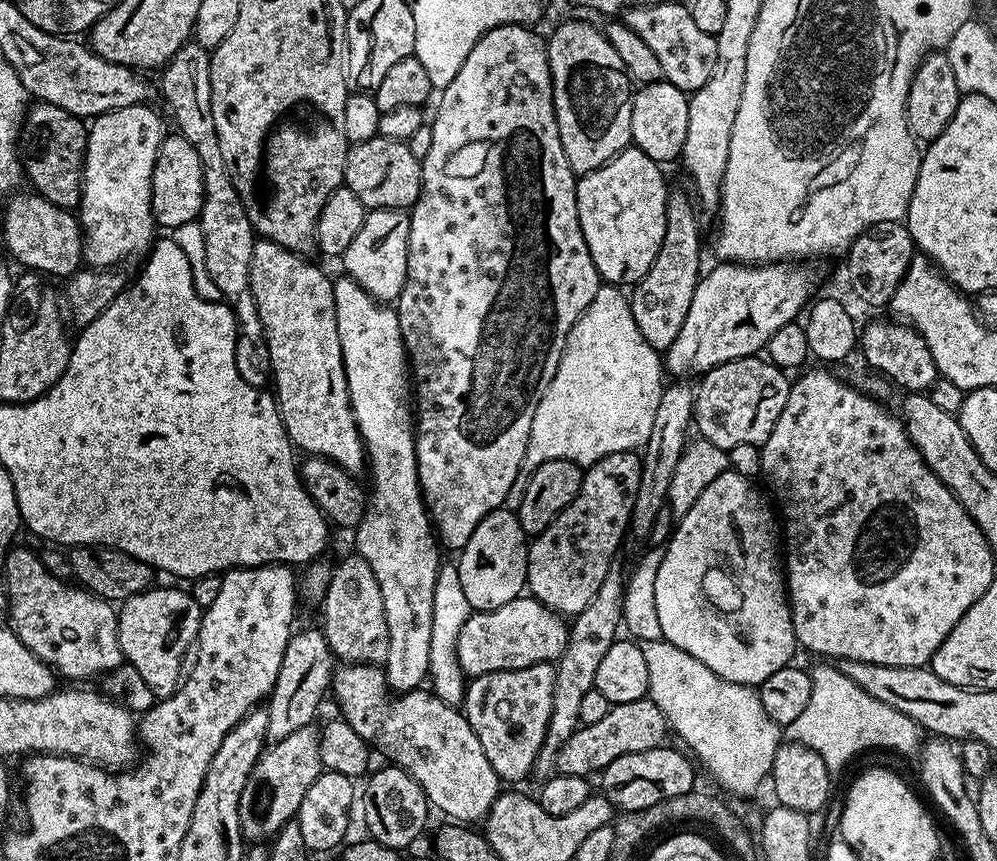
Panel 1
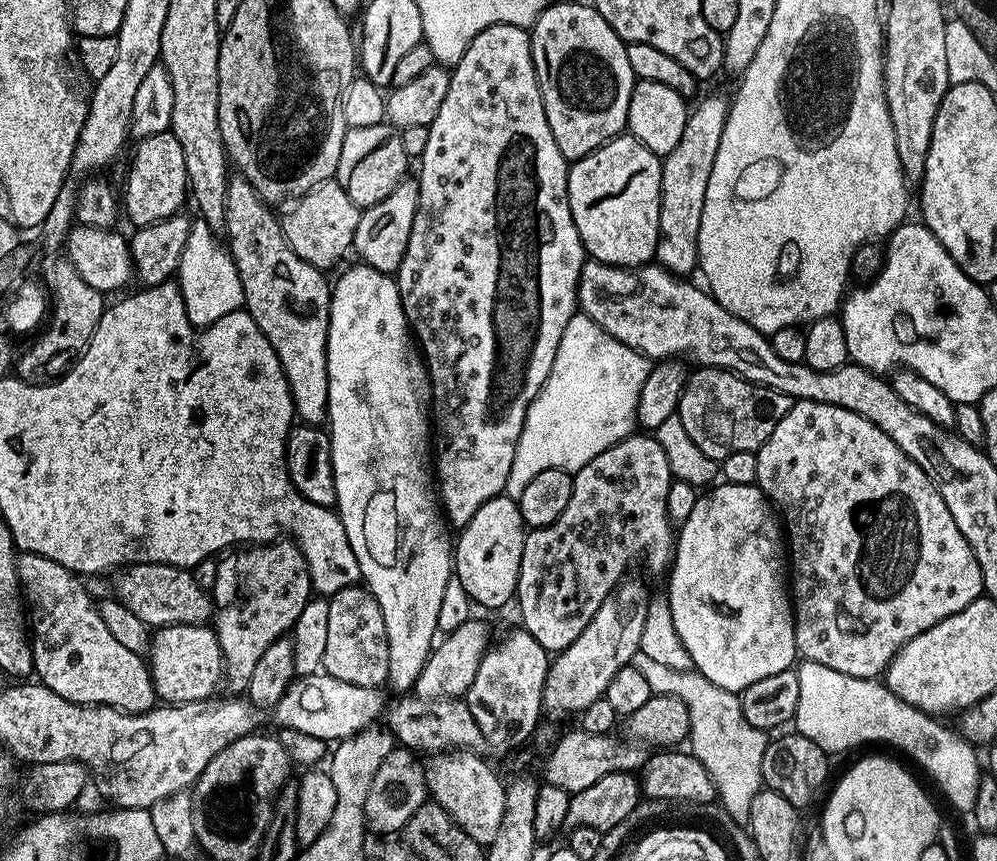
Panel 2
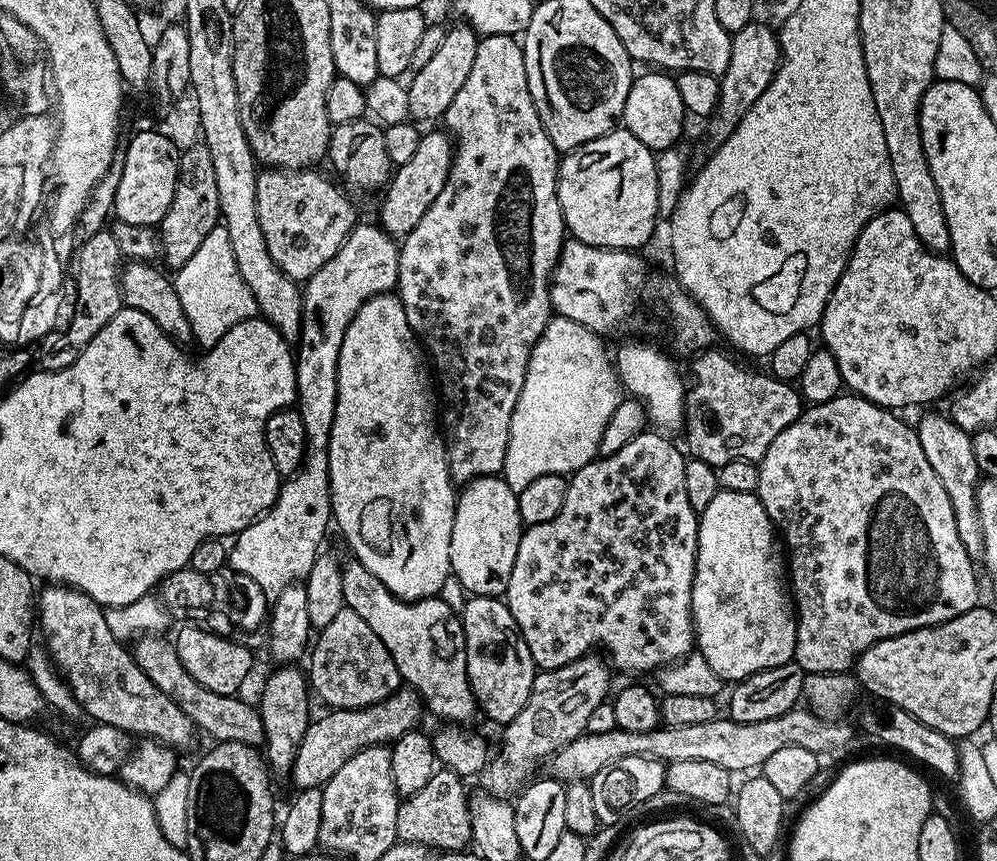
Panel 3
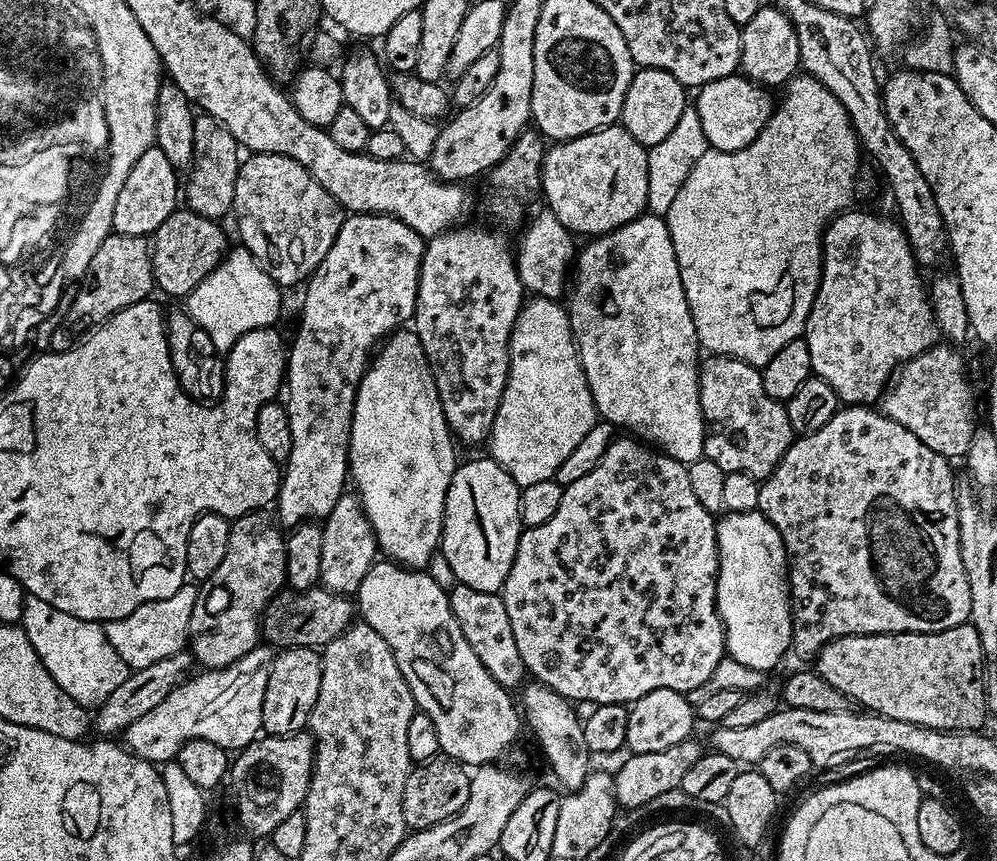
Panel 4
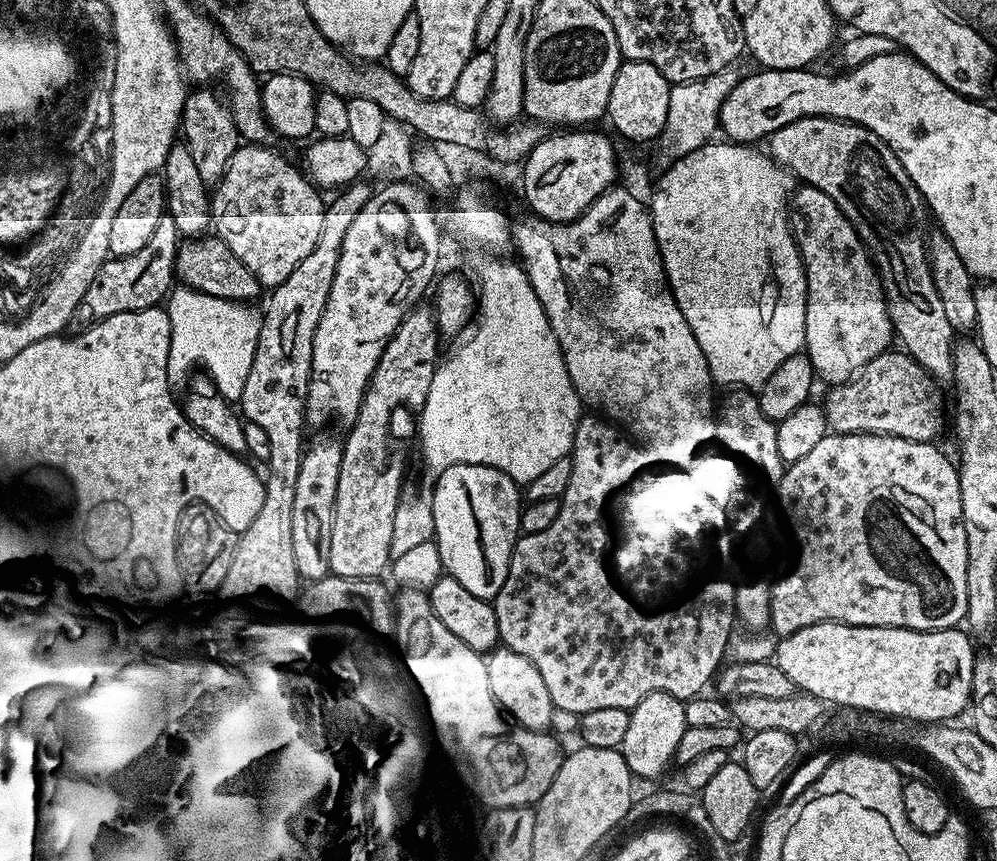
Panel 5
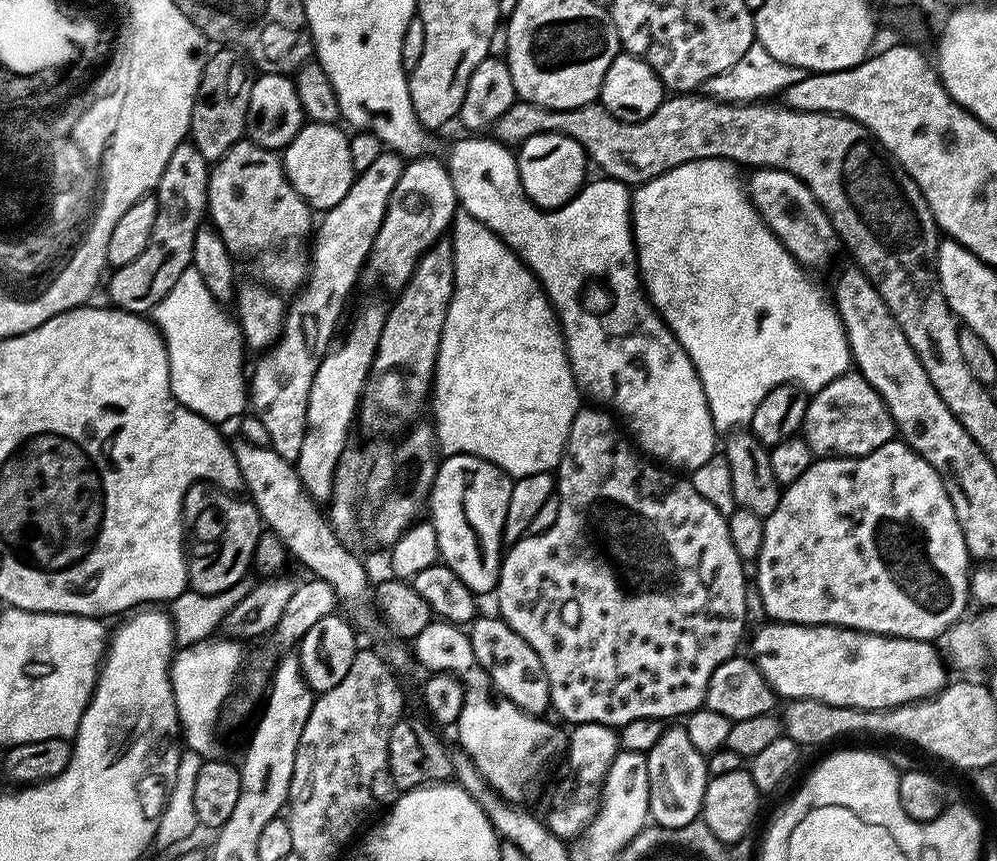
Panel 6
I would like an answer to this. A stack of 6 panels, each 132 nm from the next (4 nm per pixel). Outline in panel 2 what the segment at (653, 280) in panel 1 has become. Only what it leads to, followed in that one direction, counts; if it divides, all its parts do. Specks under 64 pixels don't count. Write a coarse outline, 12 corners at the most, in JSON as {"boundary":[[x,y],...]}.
{"boundary":[[729,97],[688,114],[663,157],[655,263],[695,273],[706,182]]}

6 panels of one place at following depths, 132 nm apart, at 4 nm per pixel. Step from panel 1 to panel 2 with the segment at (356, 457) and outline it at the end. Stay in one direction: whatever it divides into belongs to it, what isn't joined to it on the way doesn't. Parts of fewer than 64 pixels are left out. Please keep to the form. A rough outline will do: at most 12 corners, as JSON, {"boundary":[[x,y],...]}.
{"boundary":[[239,174],[224,223],[295,415],[328,415],[325,273]]}

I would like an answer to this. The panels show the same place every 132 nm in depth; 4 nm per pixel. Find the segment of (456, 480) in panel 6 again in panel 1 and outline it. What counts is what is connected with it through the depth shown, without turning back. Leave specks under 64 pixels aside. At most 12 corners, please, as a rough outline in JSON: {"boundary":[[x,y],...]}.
{"boundary":[[501,506],[470,534],[466,602],[498,610],[525,591],[528,545]]}

